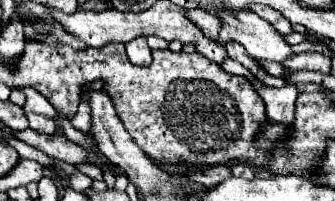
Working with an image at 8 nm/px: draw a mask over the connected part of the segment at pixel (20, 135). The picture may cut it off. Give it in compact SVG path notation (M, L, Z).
M26 128L22 132L16 132L16 138L34 146L34 148L38 148L38 150L42 150L42 152L46 152L52 158L58 158L58 160L74 164L74 166L88 160L88 152L82 146L70 142L64 134L48 136L48 134L40 134L40 132L34 132L34 130Z

